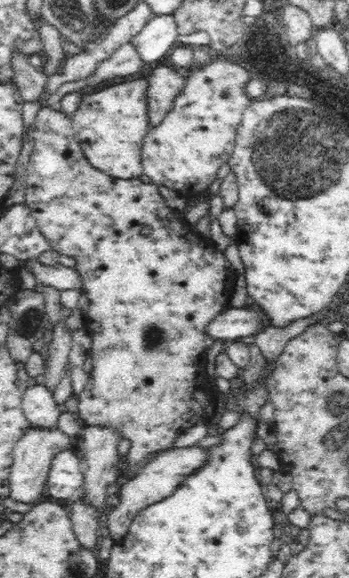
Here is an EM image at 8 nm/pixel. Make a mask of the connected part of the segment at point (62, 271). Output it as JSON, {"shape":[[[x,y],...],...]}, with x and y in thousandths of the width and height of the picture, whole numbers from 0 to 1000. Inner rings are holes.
{"shape":[[[106,448],[66,453],[57,460],[89,469],[106,488],[152,495],[163,502],[221,502],[235,498],[238,486],[218,462],[192,462],[166,455],[163,458],[120,458]]]}

